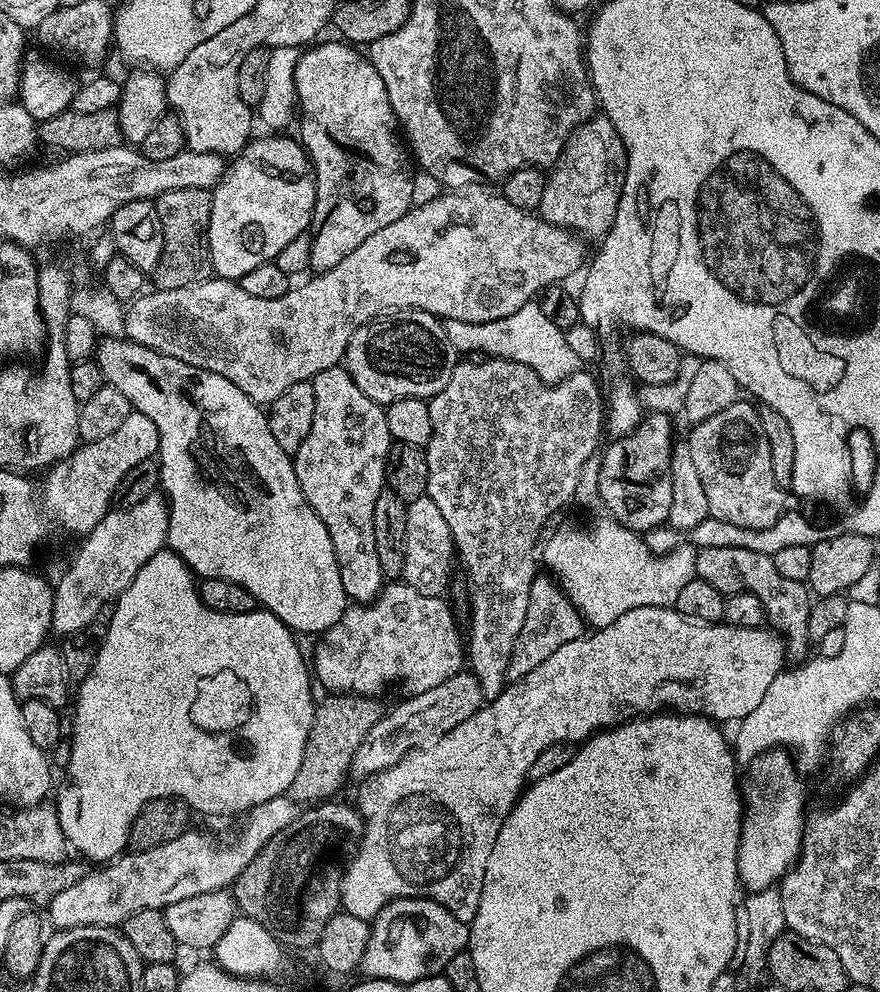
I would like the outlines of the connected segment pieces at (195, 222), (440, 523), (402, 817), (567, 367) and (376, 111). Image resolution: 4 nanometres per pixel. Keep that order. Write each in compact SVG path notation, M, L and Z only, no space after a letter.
M207 188L170 190L155 197L158 222L162 226L162 258L150 273L150 280L156 288L178 290L178 286L190 286L205 279L209 271L208 223L212 209L212 193Z
M427 494L407 501L406 510L406 562L404 563L403 583L414 586L422 594L443 597L448 588L448 579L452 576L452 563L457 563L456 543L452 540L450 526L446 526L446 518L442 510L438 510L438 502L434 502Z
M638 606L638 610L626 610L610 626L558 646L542 666L534 666L530 674L511 681L462 726L412 749L394 766L361 783L364 785L354 804L364 819L364 833L344 865L341 909L371 922L391 900L417 896L437 900L450 914L471 925L482 898L494 838L525 791L530 766L546 746L583 742L601 730L665 710L706 716L713 722L738 722L760 705L770 682L785 668L784 637L771 627L742 630L723 622L703 624L686 618L675 607Z
M533 302L514 310L506 318L498 318L494 322L474 322L473 324L459 325L450 333L451 342L457 353L484 352L485 357L513 360L525 364L548 384L556 384L565 380L567 376L578 371L578 361L574 350L566 346L564 332L544 316L539 303Z
M328 40L325 44L316 42L305 47L308 49L296 56L294 69L298 124L300 120L298 139L312 161L312 171L316 177L308 263L308 268L316 274L338 266L338 262L342 262L346 254L358 250L358 246L362 246L370 234L382 230L382 226L390 226L390 222L398 222L398 218L413 207L414 168L398 135L396 115L386 94L386 82L382 82L378 70L374 70L371 60L359 47L336 40Z

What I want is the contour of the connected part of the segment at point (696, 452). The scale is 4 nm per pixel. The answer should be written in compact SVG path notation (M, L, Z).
M744 398L736 400L726 406L726 410L714 414L714 418L691 425L692 433L686 436L686 442L690 446L690 459L698 470L698 478L706 493L709 517L718 524L729 524L746 530L766 530L774 526L774 522L778 522L778 518L786 511L786 489L778 486L778 478L774 478L774 465L770 460L772 447L762 426L760 408L755 403L752 405L747 402L752 403Z

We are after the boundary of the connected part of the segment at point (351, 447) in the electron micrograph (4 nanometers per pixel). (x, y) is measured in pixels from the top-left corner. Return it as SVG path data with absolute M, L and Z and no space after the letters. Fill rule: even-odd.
M347 367L322 370L312 377L311 382L314 386L314 426L310 426L306 442L302 442L292 456L294 474L298 478L298 486L302 486L302 494L306 494L306 502L310 502L314 514L322 518L322 526L326 526L330 542L334 542L334 558L338 558L342 590L346 590L349 601L363 606L374 600L386 583L374 547L374 502L378 502L378 494L386 488L386 458L394 441L386 426L384 408L358 390L358 382L354 382Z

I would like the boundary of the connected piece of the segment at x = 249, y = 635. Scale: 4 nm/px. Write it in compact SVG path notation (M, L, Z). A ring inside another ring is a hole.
M171 550L154 554L154 558L150 558L150 562L142 566L142 570L138 570L134 582L126 586L111 612L112 616L107 617L108 629L98 650L98 658L88 677L75 689L76 696L74 692L76 713L72 716L72 753L68 756L68 781L60 792L60 800L55 801L62 834L68 839L69 845L75 851L77 848L85 861L111 861L128 848L128 831L134 818L138 818L142 806L158 798L173 796L175 800L183 800L193 813L232 816L235 812L247 814L254 806L262 806L262 802L270 802L270 798L285 795L290 782L294 782L294 774L298 774L298 766L302 766L302 750L306 750L312 715L316 712L316 704L312 700L314 680L310 675L310 664L306 656L300 653L300 648L296 645L297 637L292 629L285 626L272 612L257 610L226 614L210 610L200 597L197 577L186 566L186 562L182 562L178 553Z

